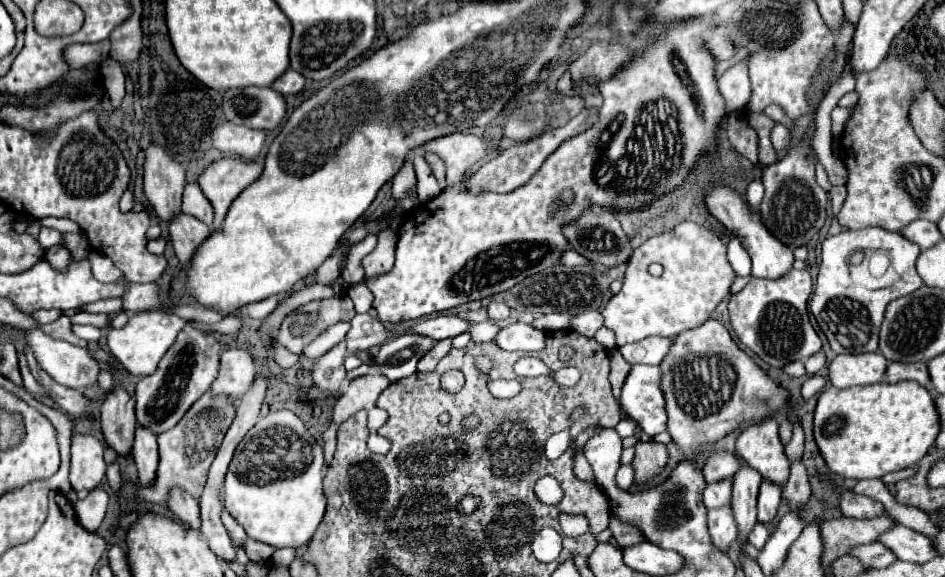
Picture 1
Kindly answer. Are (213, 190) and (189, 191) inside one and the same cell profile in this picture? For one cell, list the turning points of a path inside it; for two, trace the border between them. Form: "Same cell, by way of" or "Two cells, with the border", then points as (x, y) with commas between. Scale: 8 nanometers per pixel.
Two cells, with the border (197, 183), (200, 185), (200, 188), (202, 189), (204, 196), (208, 198), (210, 204), (212, 204), (212, 208), (214, 209), (214, 221), (212, 228)

